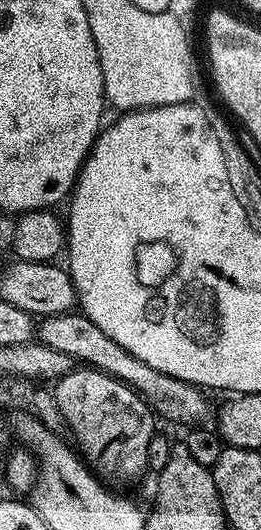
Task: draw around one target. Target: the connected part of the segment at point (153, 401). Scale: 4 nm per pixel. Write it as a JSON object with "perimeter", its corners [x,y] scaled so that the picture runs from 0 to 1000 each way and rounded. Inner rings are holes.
{"perimeter":[[[318,591],[203,592],[188,600],[153,602],[138,636],[161,653],[211,657],[211,664],[272,672],[291,685],[391,698],[395,704],[452,713],[460,721],[479,721],[571,760],[571,772],[605,791],[755,800],[801,774],[801,758],[785,753],[793,743],[774,730],[736,728],[732,723],[670,709],[640,709],[640,702],[605,702],[602,696],[579,694],[579,687],[548,687],[548,679],[517,679],[517,672],[502,672],[487,657],[456,657],[456,649],[441,649],[441,642],[425,642],[410,626],[383,623],[379,611],[349,611],[349,604]]]}

